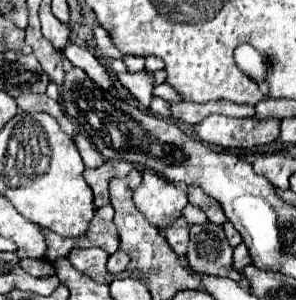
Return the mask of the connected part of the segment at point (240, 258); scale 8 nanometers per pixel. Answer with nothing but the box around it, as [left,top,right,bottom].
[233,242,251,284]

